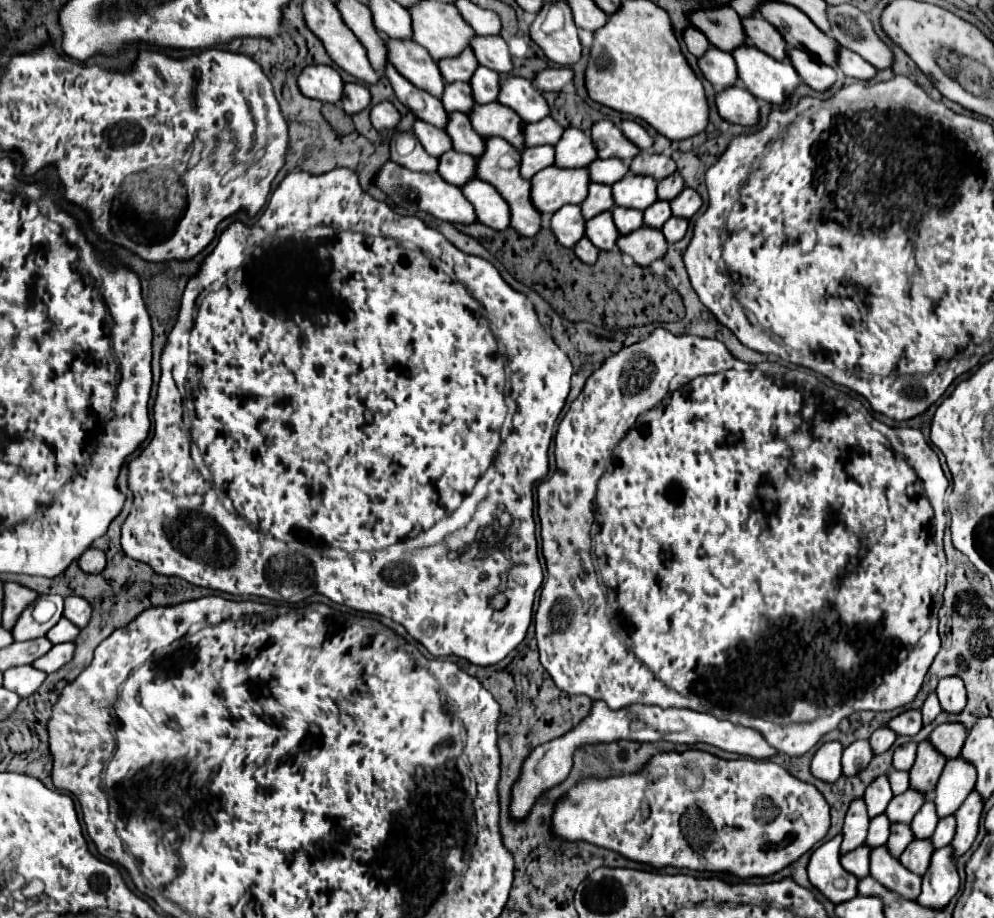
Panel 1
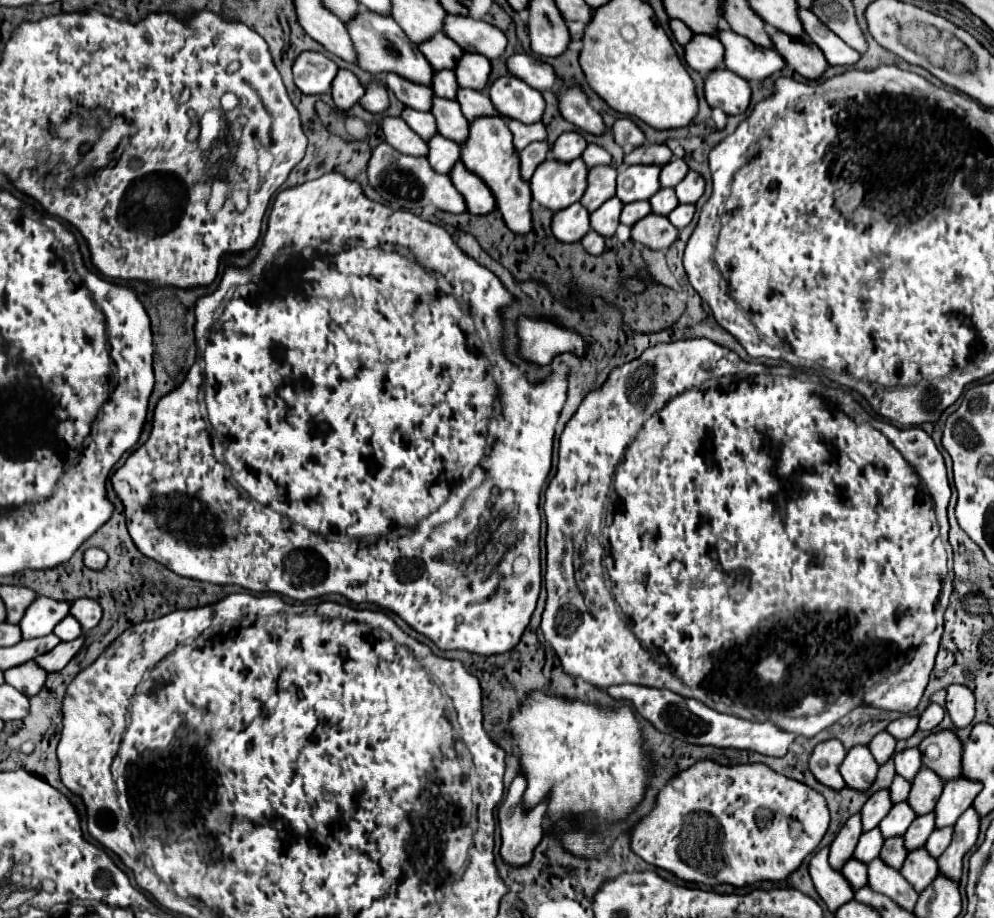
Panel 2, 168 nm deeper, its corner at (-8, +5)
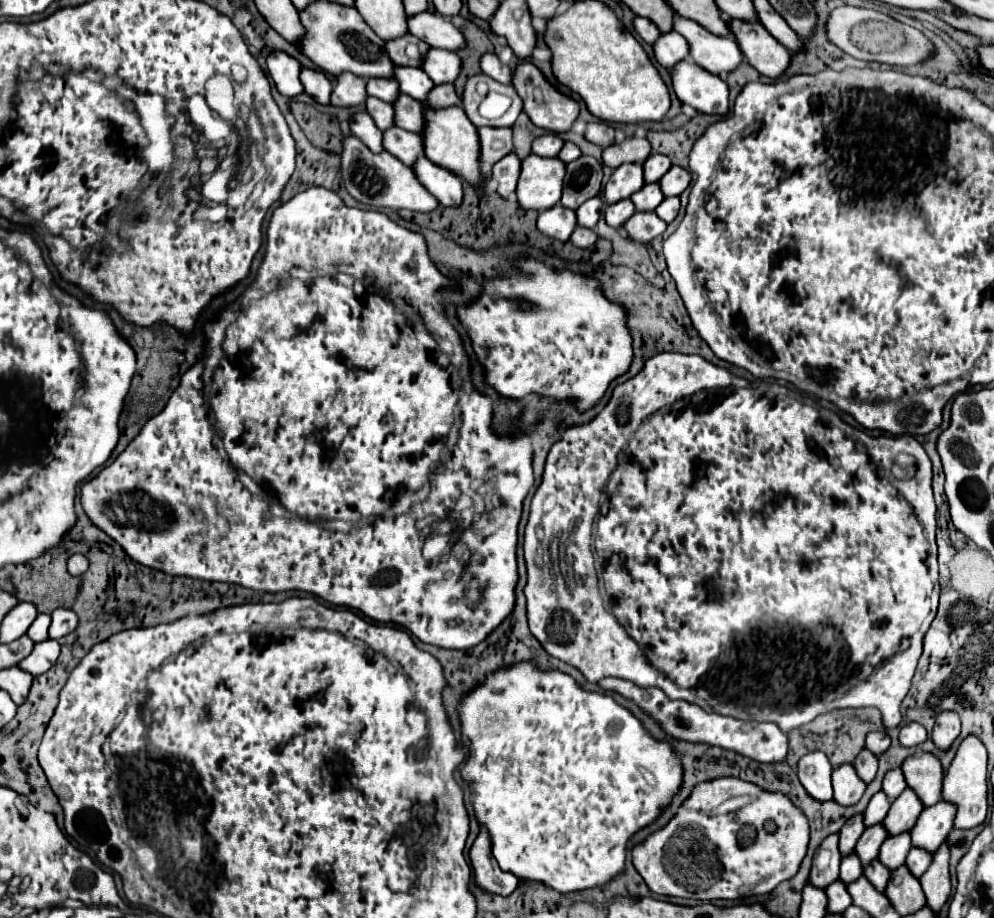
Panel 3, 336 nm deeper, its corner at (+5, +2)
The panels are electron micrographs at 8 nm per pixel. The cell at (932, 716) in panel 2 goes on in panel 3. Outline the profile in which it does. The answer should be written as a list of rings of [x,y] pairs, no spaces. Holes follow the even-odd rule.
[[[912,722],[912,724],[906,724],[900,728],[900,744],[906,746],[906,748],[912,748],[912,746],[918,746],[922,744],[924,740],[928,738],[924,726]]]

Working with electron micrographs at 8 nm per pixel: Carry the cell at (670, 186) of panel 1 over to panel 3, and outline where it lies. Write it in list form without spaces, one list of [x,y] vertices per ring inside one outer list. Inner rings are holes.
[[[650,154],[644,162],[644,180],[658,182],[670,170],[670,166],[672,164],[664,154]]]

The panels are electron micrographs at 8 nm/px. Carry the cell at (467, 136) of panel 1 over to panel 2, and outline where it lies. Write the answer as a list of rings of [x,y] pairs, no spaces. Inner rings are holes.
[[[435,97],[431,113],[437,119],[439,133],[455,143],[465,143],[469,137],[469,121],[463,117],[457,101],[447,101],[441,97]]]

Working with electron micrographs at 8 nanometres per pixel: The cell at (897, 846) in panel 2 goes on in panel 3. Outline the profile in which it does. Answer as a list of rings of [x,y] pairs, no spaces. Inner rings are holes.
[[[874,860],[866,870],[864,870],[864,876],[868,878],[868,882],[878,890],[878,892],[884,892],[886,890],[886,884],[890,880],[890,870],[888,868],[882,868],[882,864],[878,864],[878,860]]]

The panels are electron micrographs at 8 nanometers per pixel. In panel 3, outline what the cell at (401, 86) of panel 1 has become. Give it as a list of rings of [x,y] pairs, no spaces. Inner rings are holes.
[[[368,78],[366,92],[392,104],[394,96],[398,96],[398,82],[394,78]]]

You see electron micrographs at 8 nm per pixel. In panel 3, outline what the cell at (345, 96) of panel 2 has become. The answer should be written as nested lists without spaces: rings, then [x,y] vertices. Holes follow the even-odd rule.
[[[302,68],[300,82],[304,86],[304,92],[308,96],[312,96],[316,102],[320,102],[320,104],[328,104],[330,102],[332,80],[324,72],[310,70],[310,68]]]

